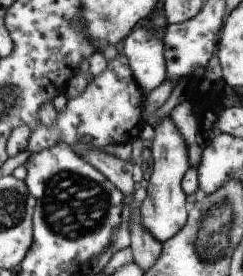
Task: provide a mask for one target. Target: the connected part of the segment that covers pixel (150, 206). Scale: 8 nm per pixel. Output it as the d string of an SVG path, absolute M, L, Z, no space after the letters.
M169 115L163 116L155 126L152 126L153 138L151 138L151 157L148 164L148 171L151 173L147 178L145 188L145 199L139 206L139 220L141 226L159 242L169 240L185 224L188 206L186 195L181 188L181 178L190 166L187 164L187 146L181 134L177 132L175 124L169 120Z

